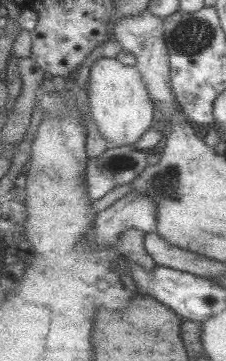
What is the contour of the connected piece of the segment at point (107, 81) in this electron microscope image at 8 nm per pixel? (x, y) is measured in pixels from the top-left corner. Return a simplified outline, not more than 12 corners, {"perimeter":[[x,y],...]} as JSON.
{"perimeter":[[92,62],[85,90],[110,147],[157,117],[137,68]]}

